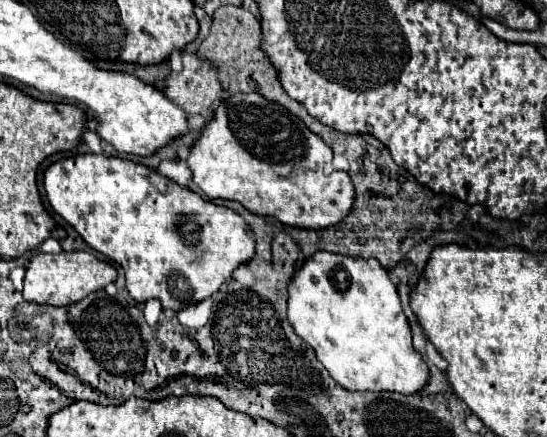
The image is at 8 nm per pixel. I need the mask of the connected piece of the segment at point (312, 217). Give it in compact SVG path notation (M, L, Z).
M241 93L241 95L231 95L227 97L215 111L215 119L213 123L207 123L199 141L195 141L189 157L187 157L187 165L189 169L193 171L193 183L197 187L203 189L203 193L209 197L209 199L229 199L229 201L237 201L241 203L247 211L255 213L255 215L261 215L261 217L275 217L279 223L283 225L289 225L289 227L299 227L299 229L325 229L325 227L333 227L337 225L339 221L343 221L351 209L353 209L353 203L355 203L355 187L351 183L351 177L347 175L347 171L337 171L337 169L331 169L331 161L333 161L333 151L331 147L319 139L315 133L311 133L305 123L301 123L293 113L289 113L285 107L281 107L279 103L273 103L269 99L261 99L261 95L257 93Z

